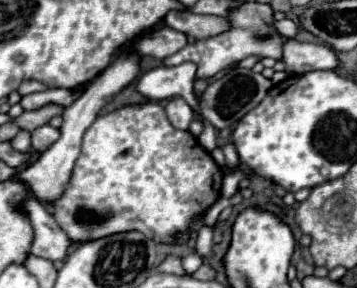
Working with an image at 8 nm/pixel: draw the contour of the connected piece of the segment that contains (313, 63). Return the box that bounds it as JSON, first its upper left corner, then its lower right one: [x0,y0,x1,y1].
[274,39,340,75]

